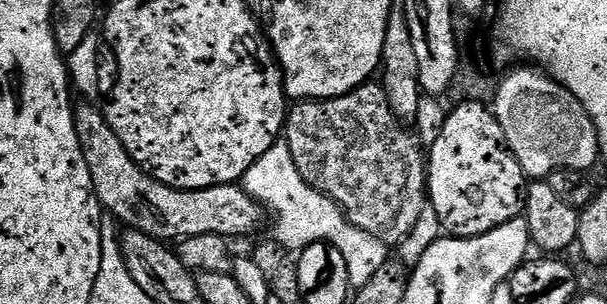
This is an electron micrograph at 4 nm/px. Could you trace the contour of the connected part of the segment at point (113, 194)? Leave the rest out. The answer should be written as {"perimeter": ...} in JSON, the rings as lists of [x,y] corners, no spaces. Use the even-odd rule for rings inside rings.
{"perimeter":[[[93,103],[85,104],[87,105],[81,110],[80,108],[76,110],[75,131],[81,136],[83,156],[89,160],[89,180],[92,188],[104,204],[106,201],[109,205],[122,205],[123,208],[130,209],[135,216],[142,217],[145,221],[154,221],[159,228],[166,229],[167,232],[178,233],[178,238],[181,239],[194,237],[199,233],[234,235],[233,233],[241,233],[244,229],[252,227],[254,198],[246,193],[240,184],[230,183],[203,188],[178,187],[154,175],[148,168],[142,167],[137,158],[125,149],[125,144],[119,139],[119,135],[115,135],[115,131],[109,126],[106,114],[102,110],[100,113]]]}

